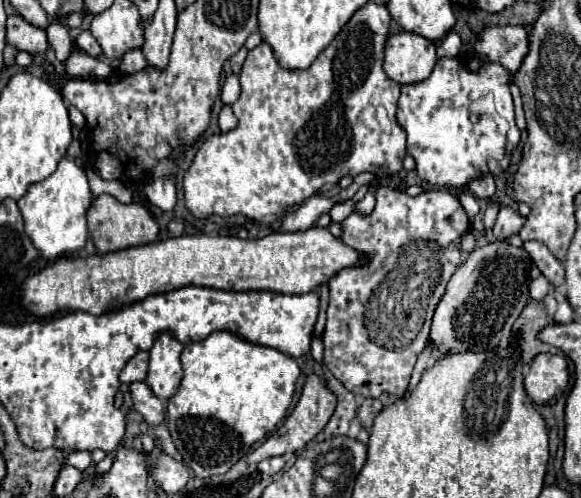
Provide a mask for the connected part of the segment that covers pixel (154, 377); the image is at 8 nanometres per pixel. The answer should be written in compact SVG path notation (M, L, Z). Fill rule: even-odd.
M167 330L159 332L153 348L149 350L149 374L145 382L161 400L167 400L177 390L183 378L179 362L181 350L183 344L177 342L177 338L173 338L173 334Z

